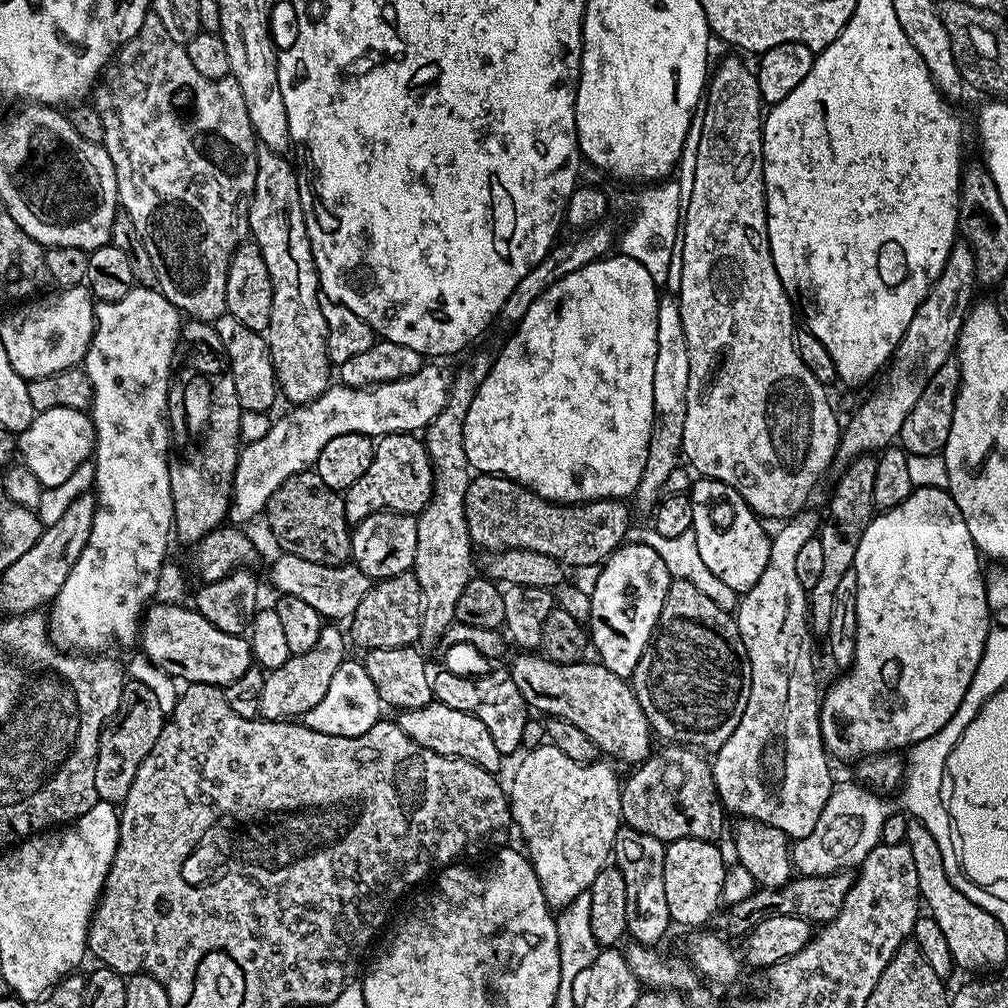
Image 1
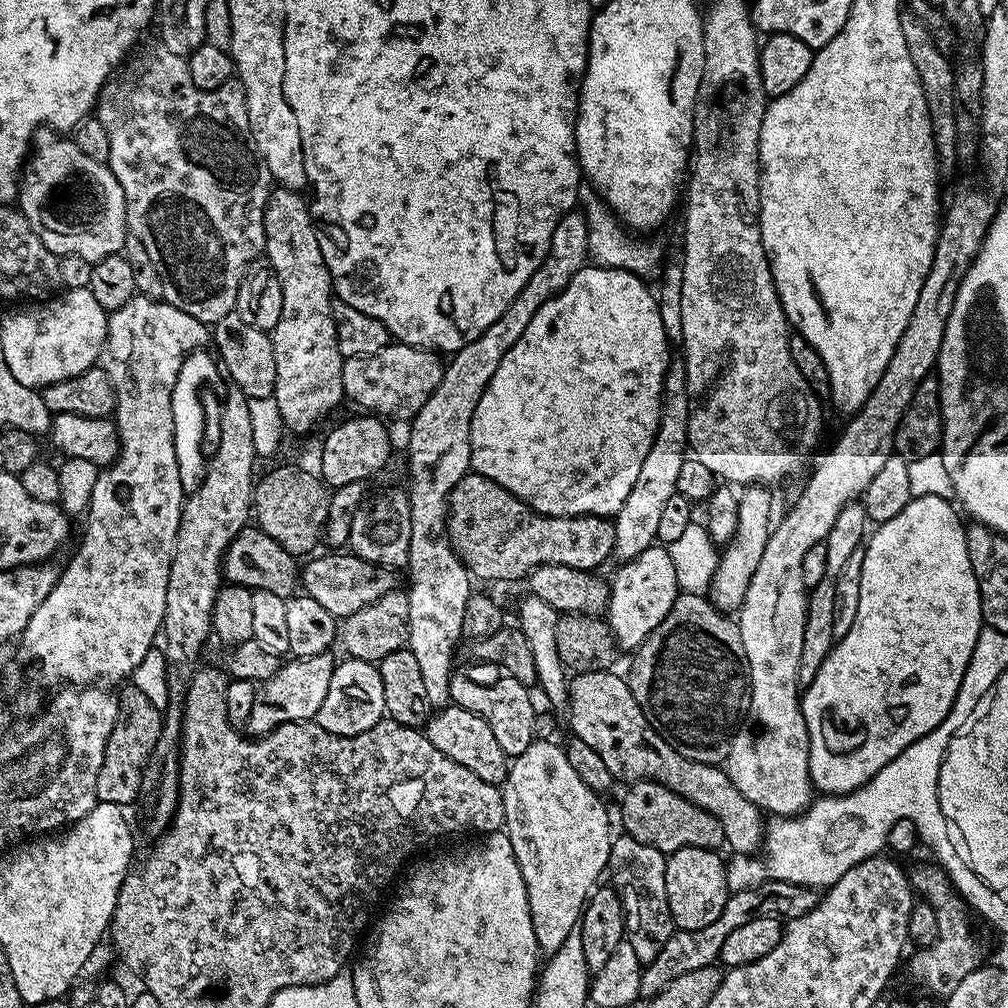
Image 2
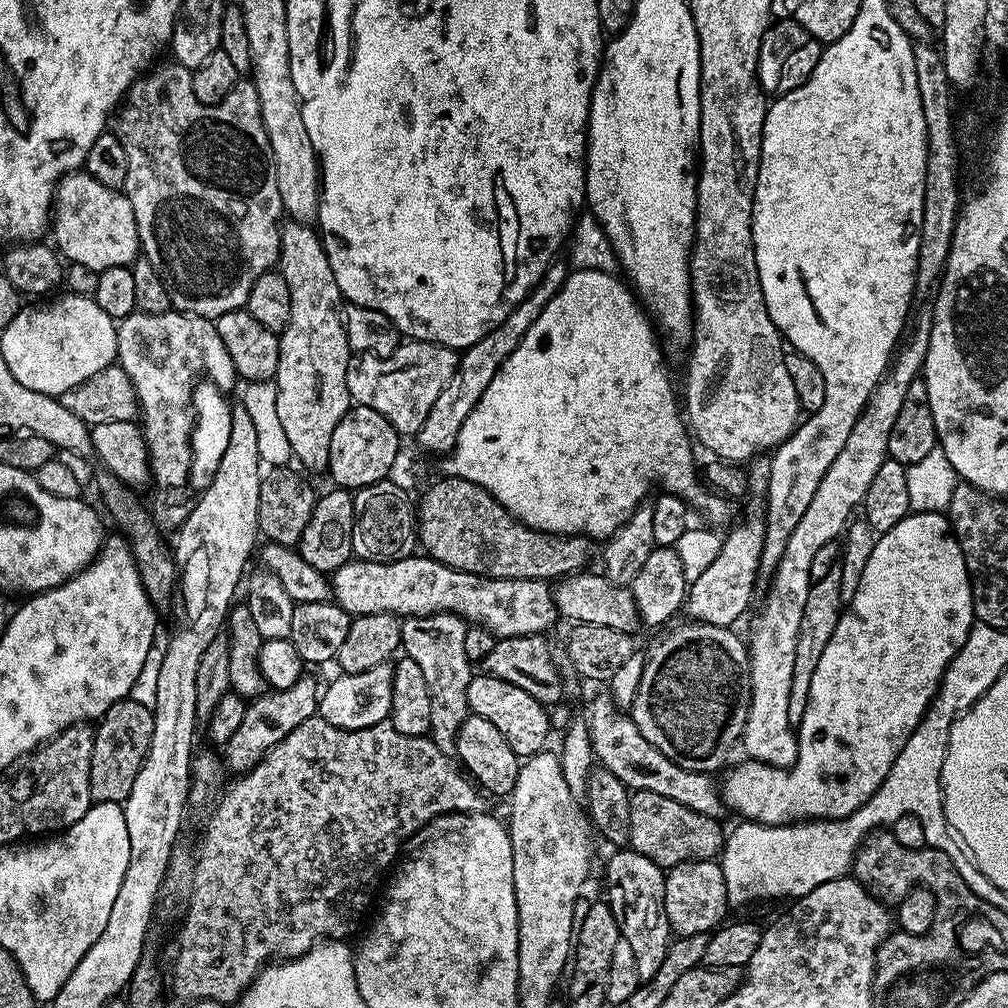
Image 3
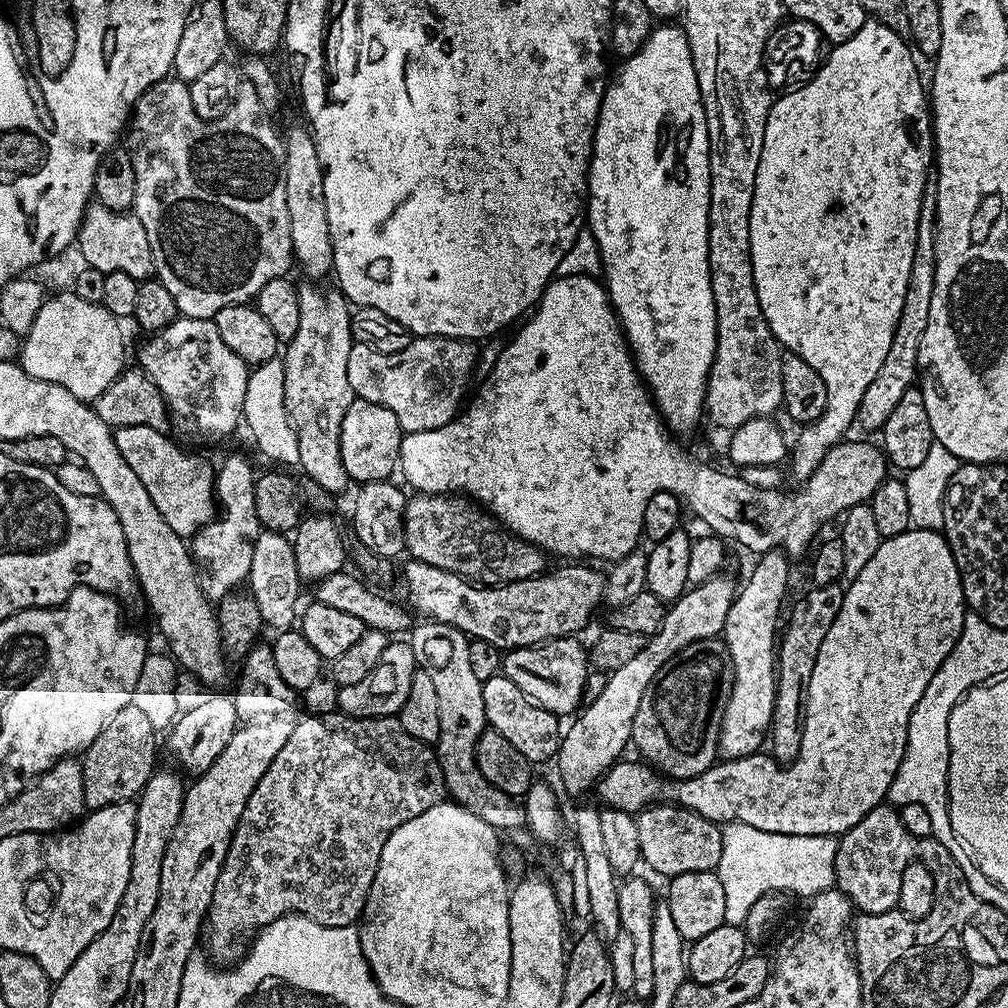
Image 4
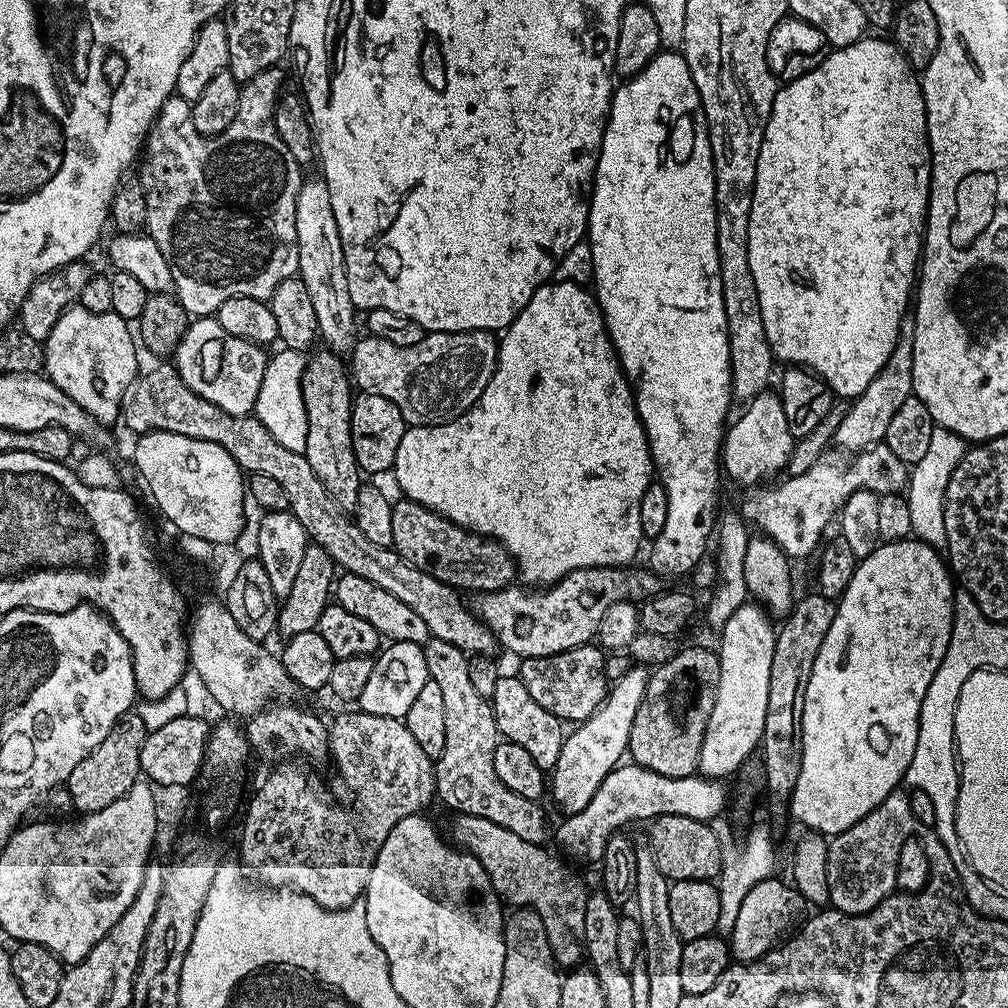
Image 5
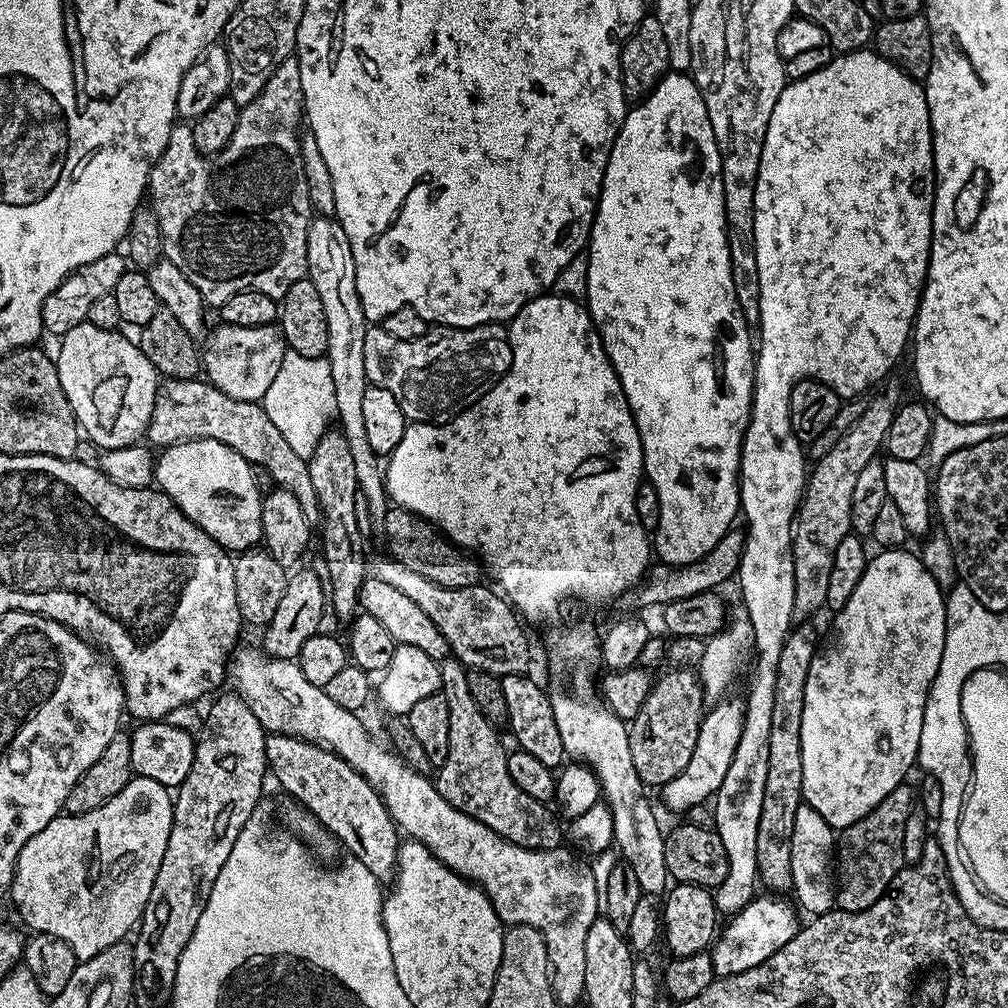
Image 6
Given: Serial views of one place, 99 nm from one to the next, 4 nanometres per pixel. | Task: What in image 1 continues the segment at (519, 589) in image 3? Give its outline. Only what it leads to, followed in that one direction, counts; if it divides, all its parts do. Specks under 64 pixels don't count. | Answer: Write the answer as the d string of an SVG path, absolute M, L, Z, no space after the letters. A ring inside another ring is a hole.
M289 552L277 555L277 557L272 564L272 584L277 588L277 593L280 596L302 598L302 602L314 606L314 610L318 610L320 616L332 622L340 622L336 620L342 619L343 616L344 619L351 618L354 610L358 610L358 602L366 598L366 594L374 583L351 562L347 564L306 562L306 558L298 558Z

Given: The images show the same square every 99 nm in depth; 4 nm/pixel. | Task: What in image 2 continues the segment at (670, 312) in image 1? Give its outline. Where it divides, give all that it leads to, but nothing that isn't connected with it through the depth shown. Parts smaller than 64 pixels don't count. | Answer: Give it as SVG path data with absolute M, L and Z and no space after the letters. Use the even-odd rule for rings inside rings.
M676 358L669 363L668 373L664 376L664 393L660 395L660 417L658 431L654 434L654 442L650 446L650 454L646 454L646 462L642 462L642 470L638 470L638 479L634 482L634 490L630 490L626 502L622 502L622 510L614 517L614 550L612 556L623 562L638 558L642 550L653 547L657 543L658 525L666 502L676 493L678 474L682 464L690 457L688 446L688 427L690 426L690 402L688 401L688 383L683 359Z

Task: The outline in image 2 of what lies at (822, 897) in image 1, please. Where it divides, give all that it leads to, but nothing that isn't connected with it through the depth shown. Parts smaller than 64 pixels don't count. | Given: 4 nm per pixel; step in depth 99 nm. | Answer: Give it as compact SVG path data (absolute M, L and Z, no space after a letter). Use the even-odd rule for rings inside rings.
M763 880L758 886L738 890L729 895L726 906L710 926L702 926L702 930L673 931L672 937L658 950L658 958L654 962L643 965L640 995L647 998L657 996L674 978L682 978L682 974L690 974L690 970L702 970L702 966L716 964L720 958L722 942L726 942L728 935L738 926L750 922L754 918L778 918L787 922L794 918L802 918L802 914L810 914L821 898L821 893L814 888L807 888L798 882L782 882L781 880Z

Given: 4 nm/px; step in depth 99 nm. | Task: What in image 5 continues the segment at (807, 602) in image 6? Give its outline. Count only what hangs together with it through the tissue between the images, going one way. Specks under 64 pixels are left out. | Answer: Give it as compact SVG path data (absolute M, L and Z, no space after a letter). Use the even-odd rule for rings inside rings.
M905 318L900 327L898 342L890 354L890 358L886 358L886 366L882 366L882 370L878 370L874 382L870 382L870 386L866 386L866 390L862 390L862 394L849 403L846 418L842 418L842 423L839 424L836 431L834 444L837 449L848 454L855 454L867 452L869 448L881 443L887 428L890 427L890 418L894 418L894 410L898 410L898 406L902 406L902 402L906 402L906 398L914 395L912 375L914 374L915 329L915 319Z

